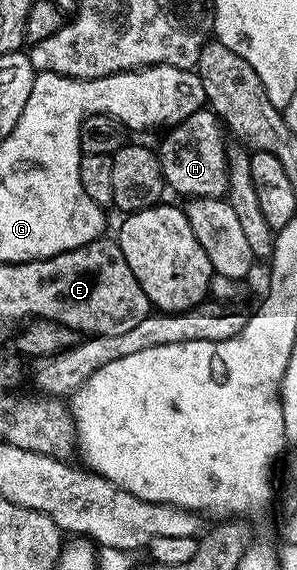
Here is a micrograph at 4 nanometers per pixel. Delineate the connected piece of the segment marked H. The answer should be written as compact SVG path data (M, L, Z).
M210 109L198 111L185 117L185 121L170 128L164 135L167 136L164 137L163 144L157 147L164 184L170 190L172 187L179 195L187 195L188 200L224 198L229 187L229 139L218 115Z

